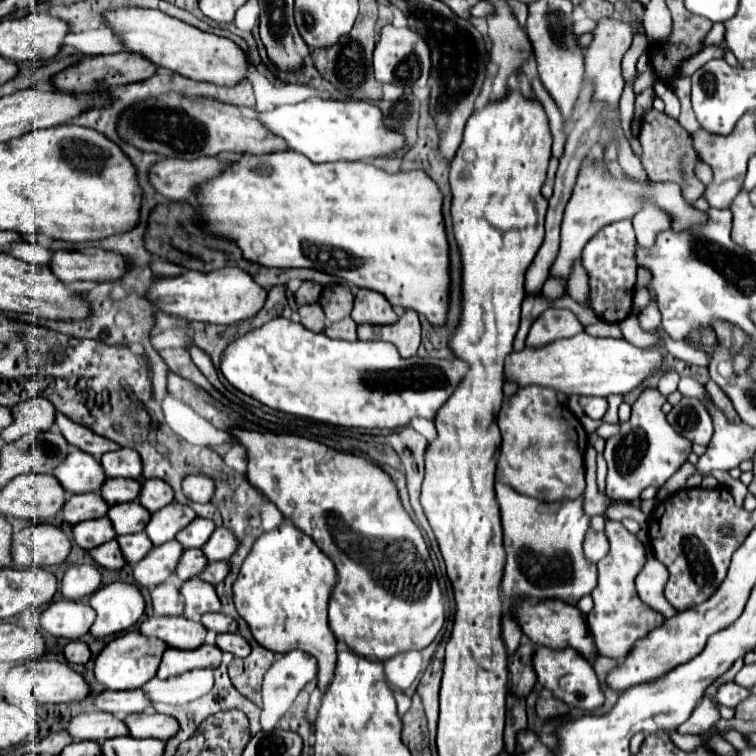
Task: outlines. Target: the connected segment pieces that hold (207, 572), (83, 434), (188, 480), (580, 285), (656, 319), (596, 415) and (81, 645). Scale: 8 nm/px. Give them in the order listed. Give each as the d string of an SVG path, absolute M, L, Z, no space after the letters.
M209 562L207 568L199 574L199 578L215 586L227 576L227 572L229 572L229 564L227 562Z
M57 412L55 414L55 424L59 428L59 432L65 436L65 440L77 448L81 448L83 452L87 454L93 454L97 460L105 454L105 452L111 452L111 450L117 450L119 446L95 432L91 432L89 428L85 426L79 426L77 422L69 420L65 414Z
M185 476L183 478L183 494L191 502L209 502L213 496L213 480L207 476Z
M577 260L575 266L573 266L571 280L569 280L569 296L573 300L577 300L581 306L585 306L583 300L587 300L587 276L583 276L581 260Z
M651 302L641 314L639 314L639 324L643 330L655 330L661 326L661 316L659 310L655 308L655 302Z
M581 396L579 398L581 408L585 410L585 414L593 420L601 420L607 412L607 400L605 398L591 398L591 396Z
M73 640L73 642L69 642L69 644L63 648L63 656L65 656L65 660L71 662L71 664L85 664L85 662L91 658L91 652L89 652L89 648L87 648L85 642Z

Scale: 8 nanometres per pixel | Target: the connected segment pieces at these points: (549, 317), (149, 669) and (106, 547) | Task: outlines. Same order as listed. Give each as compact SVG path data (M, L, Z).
M549 308L533 322L525 346L541 348L541 346L547 346L559 338L575 336L579 332L583 332L583 326L579 324L579 320L575 318L575 314L571 310Z
M127 632L123 636L117 636L111 640L101 654L95 658L95 680L103 684L107 690L131 690L131 688L141 688L145 682L149 682L157 674L157 666L161 660L161 654L165 652L163 640L147 638L139 632Z
M109 540L93 550L89 550L89 556L103 568L109 568L109 570L119 570L125 566L125 560L119 552L119 544L117 540Z

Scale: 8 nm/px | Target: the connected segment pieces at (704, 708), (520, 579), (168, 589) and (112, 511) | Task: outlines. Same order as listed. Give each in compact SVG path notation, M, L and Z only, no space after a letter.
M703 698L701 704L695 706L691 718L689 718L685 724L681 724L677 730L679 730L681 734L699 734L699 732L703 732L703 730L713 728L713 724L715 724L717 720L719 720L717 708L713 706L711 700Z
M501 482L495 484L495 494L501 508L503 546L507 554L501 580L505 606L503 636L509 654L513 654L519 646L519 626L509 614L513 600L517 596L527 596L533 600L563 600L567 604L577 604L581 596L593 592L597 584L597 566L583 554L583 540L591 524L591 518L583 510L583 496L575 500L563 498L557 502L541 502L523 496Z
M176 575L170 577L172 582L163 582L151 590L153 612L157 616L179 616L183 614L183 600L179 596L179 588L183 581Z
M137 502L115 504L107 512L107 518L113 522L115 534L119 534L119 536L143 532L143 528L147 526L147 516L151 516L151 514L147 510L143 510L143 506Z

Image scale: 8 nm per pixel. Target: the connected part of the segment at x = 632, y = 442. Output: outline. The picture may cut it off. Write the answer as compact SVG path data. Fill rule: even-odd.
M647 388L639 400L633 404L631 418L627 422L619 422L619 434L607 438L605 460L609 466L607 472L607 496L613 500L639 500L639 494L647 488L661 488L681 466L687 462L691 454L691 442L679 436L667 422L661 412L665 398Z

